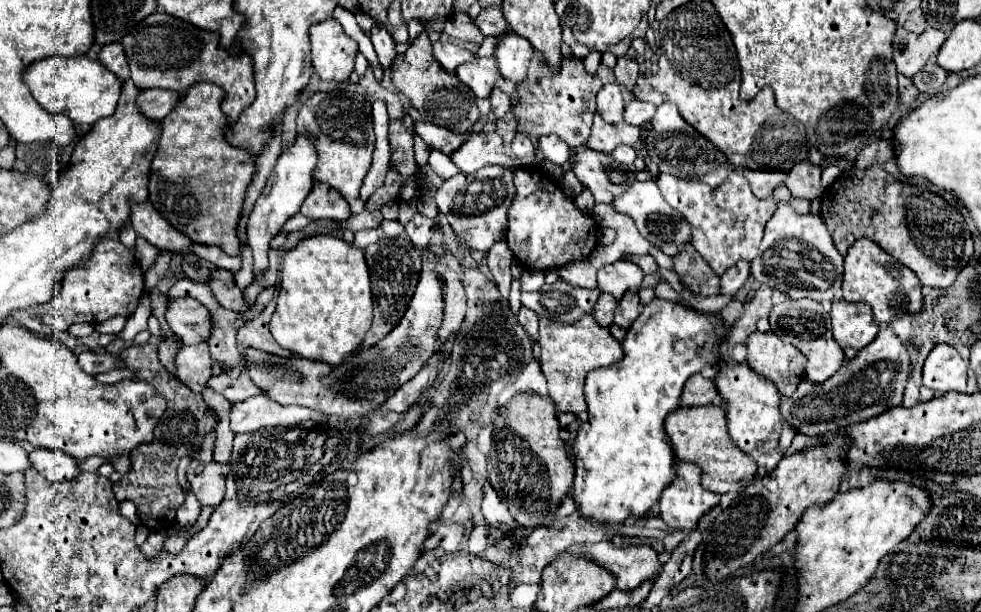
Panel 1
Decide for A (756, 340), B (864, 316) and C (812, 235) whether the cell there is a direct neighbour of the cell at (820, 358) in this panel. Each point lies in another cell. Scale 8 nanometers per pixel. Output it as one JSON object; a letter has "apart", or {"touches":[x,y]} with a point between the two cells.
{"A":{"touches":[795,348]},"B":{"touches":[831,332]},"C":{"touches":[807,298]}}

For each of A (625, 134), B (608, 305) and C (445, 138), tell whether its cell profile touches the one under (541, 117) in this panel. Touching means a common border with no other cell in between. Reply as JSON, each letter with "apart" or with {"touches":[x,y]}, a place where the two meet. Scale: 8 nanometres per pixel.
{"A":{"touches":[591,129]},"B":"apart","C":"apart"}

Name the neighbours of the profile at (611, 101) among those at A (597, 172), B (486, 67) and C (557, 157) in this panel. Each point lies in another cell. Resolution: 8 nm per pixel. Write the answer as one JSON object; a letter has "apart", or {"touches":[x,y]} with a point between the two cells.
{"A":"apart","B":"apart","C":"apart"}

